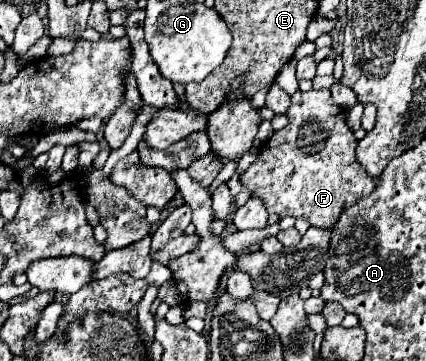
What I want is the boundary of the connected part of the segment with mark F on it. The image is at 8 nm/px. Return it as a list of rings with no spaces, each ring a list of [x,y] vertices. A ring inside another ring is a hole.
[[[327,88],[309,92],[297,90],[291,96],[291,106],[287,110],[289,124],[273,134],[273,138],[259,152],[257,160],[241,174],[243,188],[249,190],[251,196],[261,198],[269,214],[277,214],[279,218],[305,218],[315,228],[331,228],[343,210],[351,208],[373,192],[375,180],[369,180],[369,176],[365,176],[365,168],[361,168],[361,164],[355,160],[357,140],[345,122],[345,114],[343,110],[333,108],[339,106],[333,102]]]

